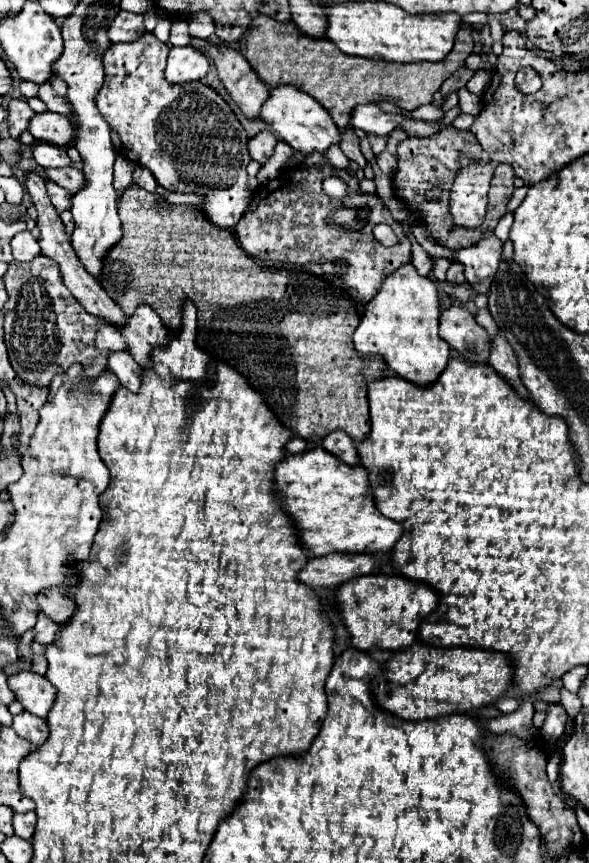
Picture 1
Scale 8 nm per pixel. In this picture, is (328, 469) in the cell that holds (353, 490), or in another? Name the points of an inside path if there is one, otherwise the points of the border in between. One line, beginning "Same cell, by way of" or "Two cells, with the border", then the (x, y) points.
Same cell, by way of (341, 479)

